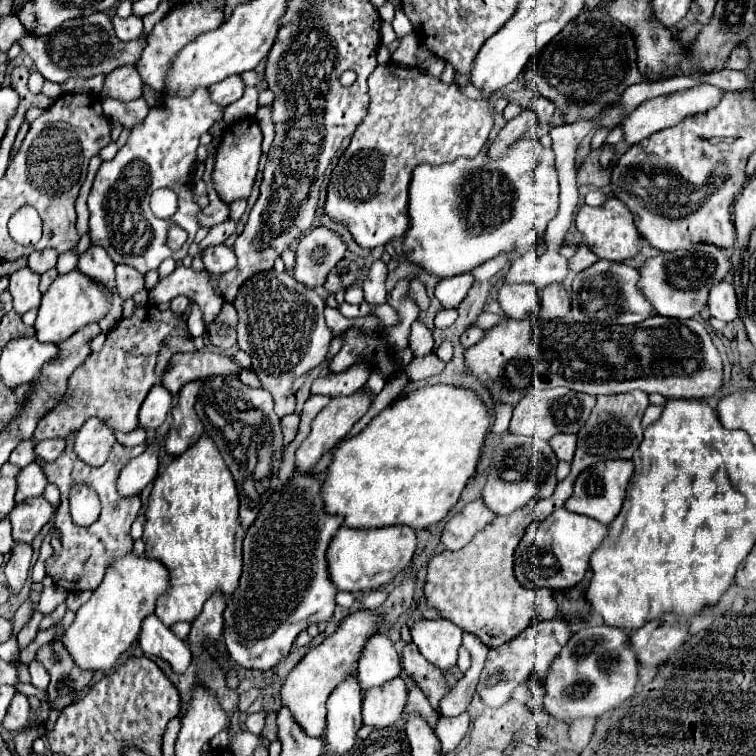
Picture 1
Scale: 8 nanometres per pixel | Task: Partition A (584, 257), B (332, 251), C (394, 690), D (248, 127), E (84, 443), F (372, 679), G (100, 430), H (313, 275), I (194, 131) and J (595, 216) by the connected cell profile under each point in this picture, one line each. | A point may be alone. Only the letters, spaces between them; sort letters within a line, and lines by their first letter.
A
B H
C
D
E G
F
I
J

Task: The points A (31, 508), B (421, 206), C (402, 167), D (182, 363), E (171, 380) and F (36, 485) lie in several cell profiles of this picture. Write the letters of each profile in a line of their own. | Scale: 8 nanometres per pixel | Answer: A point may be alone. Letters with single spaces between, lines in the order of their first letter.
A
B
C
D E
F

